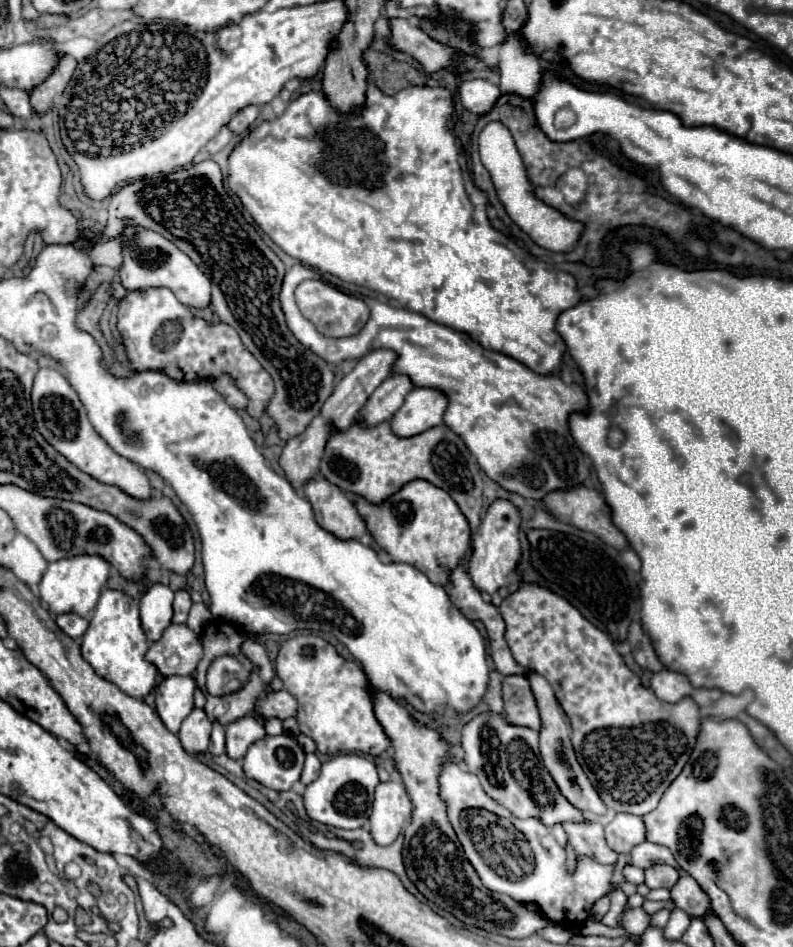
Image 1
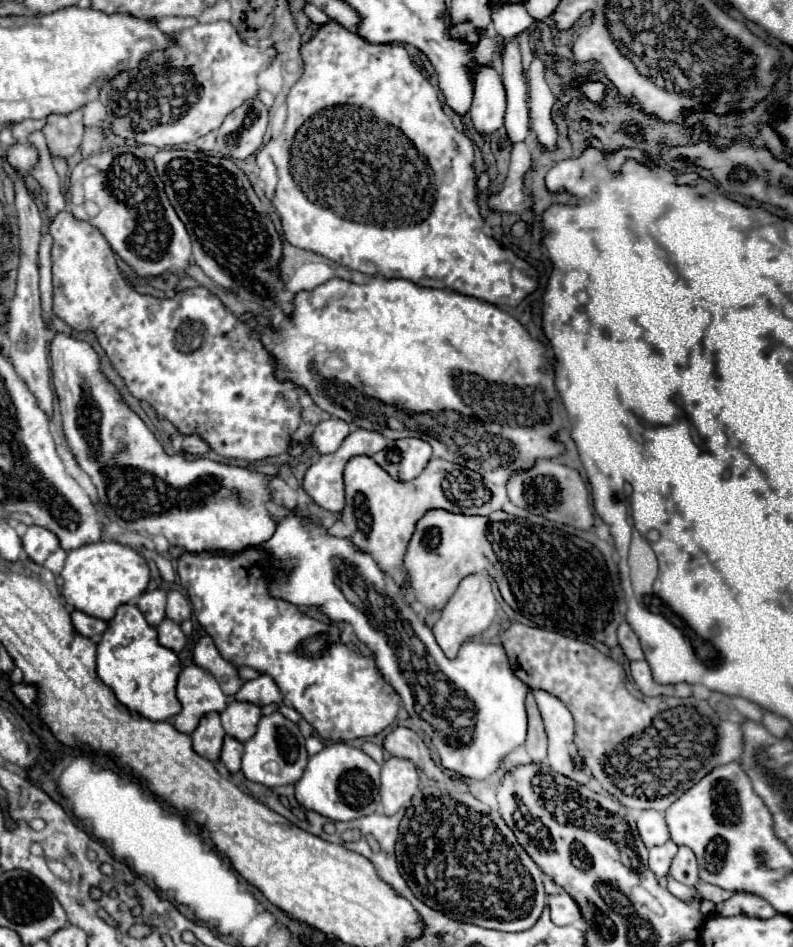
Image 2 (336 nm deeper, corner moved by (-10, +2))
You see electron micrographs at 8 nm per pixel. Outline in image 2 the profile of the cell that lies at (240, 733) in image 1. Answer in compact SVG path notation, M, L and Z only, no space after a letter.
M238 700L228 702L226 710L220 714L226 734L230 734L232 738L236 738L240 742L246 742L248 738L252 738L256 734L260 716L262 714L256 704L238 702Z

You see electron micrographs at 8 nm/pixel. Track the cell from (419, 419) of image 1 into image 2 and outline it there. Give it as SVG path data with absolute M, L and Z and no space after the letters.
M402 438L372 456L386 472L400 480L412 480L432 458L432 446L420 438Z

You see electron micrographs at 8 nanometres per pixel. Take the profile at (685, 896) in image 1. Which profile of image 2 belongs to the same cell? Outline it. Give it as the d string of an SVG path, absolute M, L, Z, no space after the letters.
M738 892L730 896L728 900L716 904L716 912L722 916L734 916L734 914L748 914L748 916L760 916L768 918L774 916L776 910L762 898L748 894L748 892Z

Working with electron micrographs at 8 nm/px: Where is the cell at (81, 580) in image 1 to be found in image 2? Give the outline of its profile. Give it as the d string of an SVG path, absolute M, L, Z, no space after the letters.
M112 540L86 544L70 550L60 576L64 578L64 600L76 610L88 616L96 616L100 620L110 620L120 604L136 600L150 582L150 570L146 560L136 550Z

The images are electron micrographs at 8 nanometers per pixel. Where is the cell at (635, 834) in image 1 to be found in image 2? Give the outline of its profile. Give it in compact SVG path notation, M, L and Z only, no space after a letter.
M644 810L638 816L636 824L638 824L638 832L640 832L640 838L646 844L646 848L652 848L652 846L658 846L658 844L664 844L670 840L662 812Z

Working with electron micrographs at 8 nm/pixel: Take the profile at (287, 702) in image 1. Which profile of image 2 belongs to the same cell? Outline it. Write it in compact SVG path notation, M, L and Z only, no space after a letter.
M262 674L256 680L248 680L240 692L236 692L234 696L240 702L252 702L256 706L266 706L266 704L280 704L282 696L280 690L276 686L276 682L272 680L272 676Z

